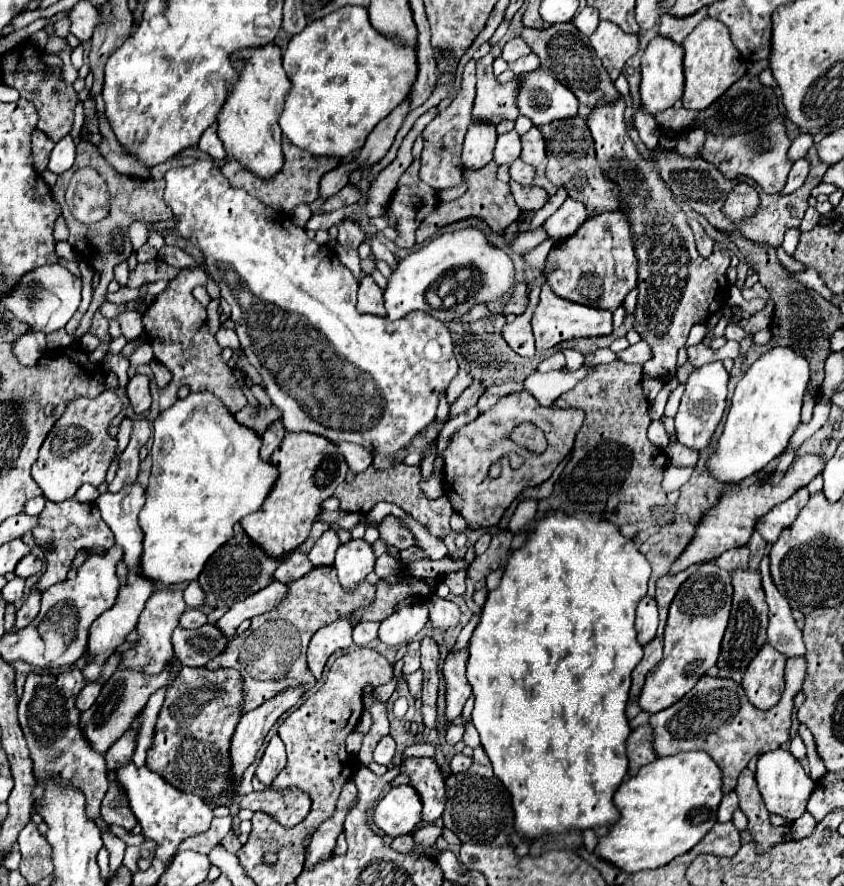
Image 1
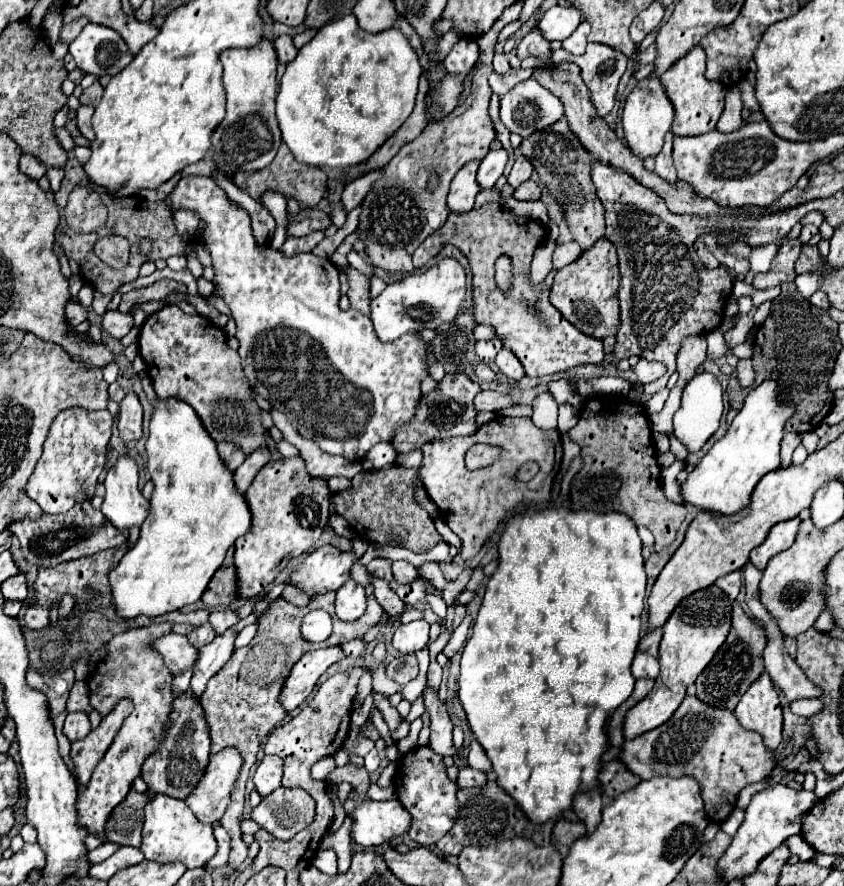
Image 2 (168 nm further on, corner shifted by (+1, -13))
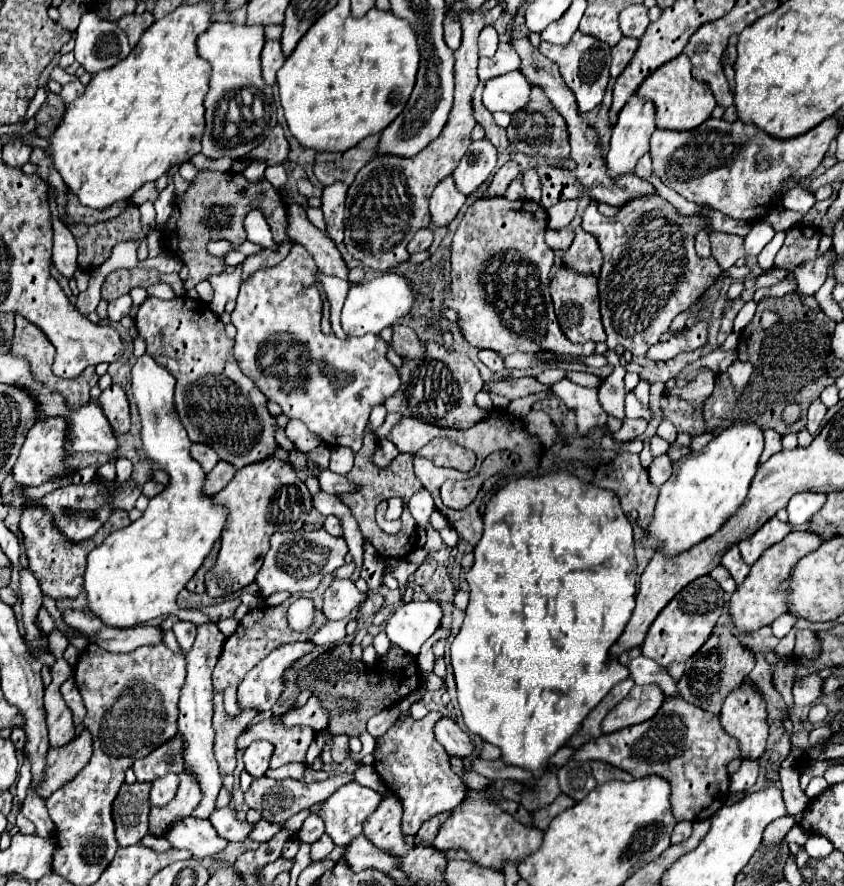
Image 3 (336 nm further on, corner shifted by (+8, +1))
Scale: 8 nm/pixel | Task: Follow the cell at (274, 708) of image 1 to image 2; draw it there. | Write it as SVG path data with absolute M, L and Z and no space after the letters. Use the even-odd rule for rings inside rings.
M232 748L210 756L206 772L198 786L184 800L200 822L216 822L222 818L226 806L230 804L230 788L238 776L242 758Z

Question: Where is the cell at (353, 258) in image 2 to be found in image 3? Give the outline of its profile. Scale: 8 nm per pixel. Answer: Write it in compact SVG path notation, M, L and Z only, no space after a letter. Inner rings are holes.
M309 207L307 210L307 216L310 222L316 226L319 230L326 233L326 226L324 222L324 216L320 208Z

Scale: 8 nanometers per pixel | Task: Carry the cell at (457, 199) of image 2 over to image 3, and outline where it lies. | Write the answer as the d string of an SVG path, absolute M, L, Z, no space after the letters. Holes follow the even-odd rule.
M447 176L443 182L439 182L439 186L433 190L433 196L429 200L433 224L447 226L457 216L463 204L465 204L465 196L459 194L459 190L455 190L455 180Z

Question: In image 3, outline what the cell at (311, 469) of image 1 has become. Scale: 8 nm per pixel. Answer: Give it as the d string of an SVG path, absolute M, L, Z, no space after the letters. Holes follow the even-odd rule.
M279 456L253 462L253 466L243 466L243 470L239 470L235 478L219 494L215 494L213 500L227 506L229 516L221 534L217 566L205 576L207 594L211 598L227 596L249 586L269 550L271 534L301 530L313 510L313 496L309 488L299 484L293 466L283 462Z

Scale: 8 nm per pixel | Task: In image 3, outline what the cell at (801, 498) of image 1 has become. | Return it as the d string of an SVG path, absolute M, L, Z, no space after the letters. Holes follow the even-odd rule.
M773 516L771 520L767 520L767 524L763 524L747 542L739 542L739 550L743 560L751 566L753 562L757 562L757 558L773 544L777 544L779 540L783 540L791 530L789 522L781 522L777 516Z

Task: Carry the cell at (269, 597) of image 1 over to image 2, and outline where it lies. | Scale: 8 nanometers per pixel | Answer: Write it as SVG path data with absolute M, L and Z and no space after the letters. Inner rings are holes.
M250 614L248 618L240 620L240 624L228 628L226 632L218 634L210 644L202 646L198 650L198 660L194 664L194 676L192 676L192 682L190 682L190 692L194 698L200 698L206 690L206 682L230 660L232 652L234 652L234 640L238 636L238 632L246 626L246 624L252 624L256 622L256 616Z

